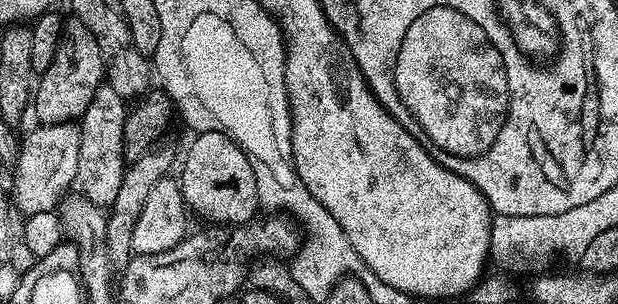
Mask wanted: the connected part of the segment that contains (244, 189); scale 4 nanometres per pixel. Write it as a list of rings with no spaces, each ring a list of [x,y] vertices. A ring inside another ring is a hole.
[[[204,131],[202,133],[196,134],[194,136],[195,140],[191,143],[191,148],[187,151],[187,156],[182,156],[181,159],[181,167],[183,163],[183,175],[181,174],[181,186],[183,188],[183,200],[184,203],[187,204],[188,208],[195,214],[195,212],[199,213],[201,216],[211,219],[213,221],[219,222],[219,225],[227,225],[223,223],[231,223],[230,225],[242,225],[245,223],[252,222],[256,218],[257,212],[255,210],[260,210],[259,199],[257,197],[257,182],[253,173],[253,165],[251,164],[251,160],[247,158],[247,154],[243,152],[243,150],[235,144],[229,138],[228,135],[223,134],[221,131]]]

